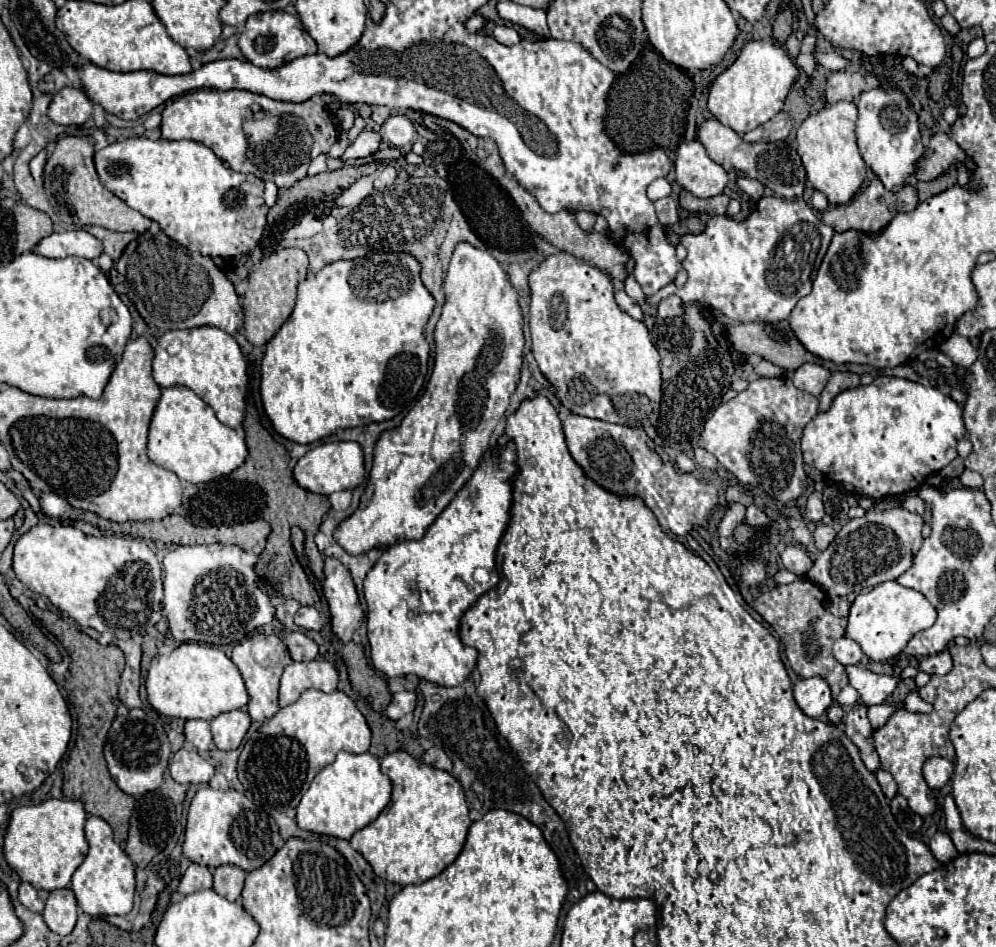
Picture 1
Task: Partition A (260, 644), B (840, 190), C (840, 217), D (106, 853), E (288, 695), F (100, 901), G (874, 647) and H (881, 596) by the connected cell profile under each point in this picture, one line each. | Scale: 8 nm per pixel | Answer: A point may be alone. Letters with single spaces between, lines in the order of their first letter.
A
B
C
D F
E
G H

